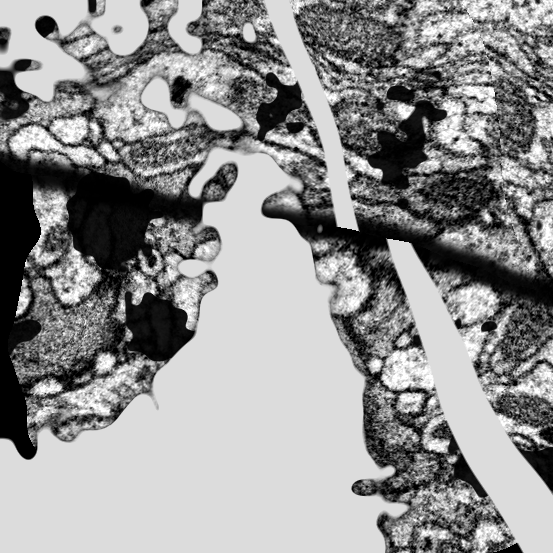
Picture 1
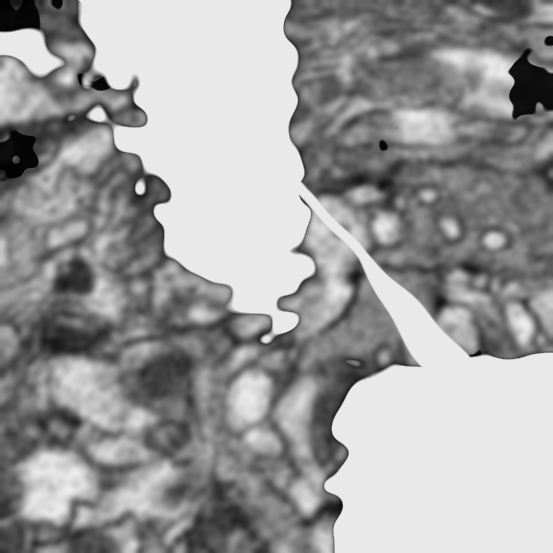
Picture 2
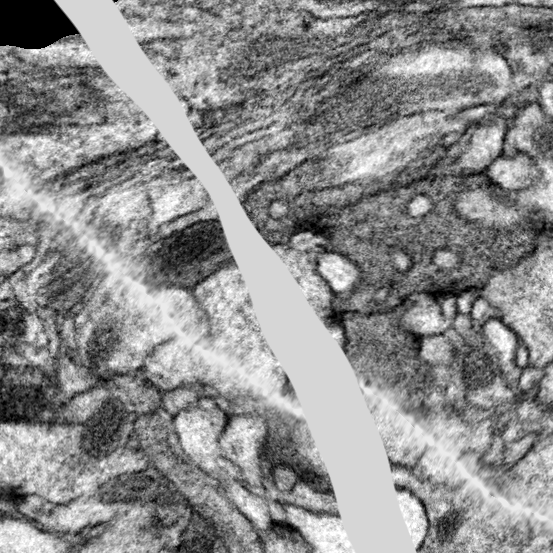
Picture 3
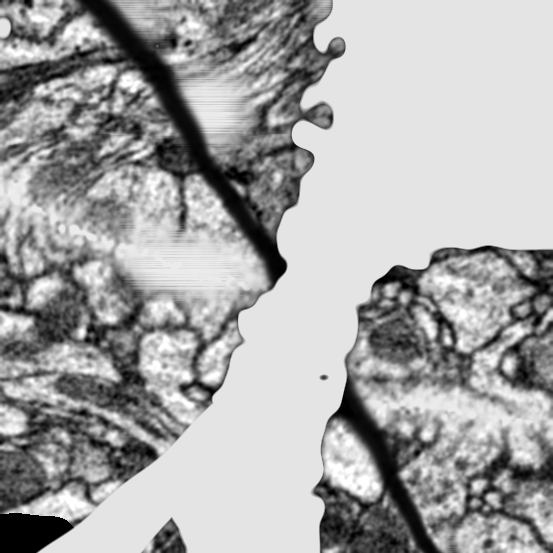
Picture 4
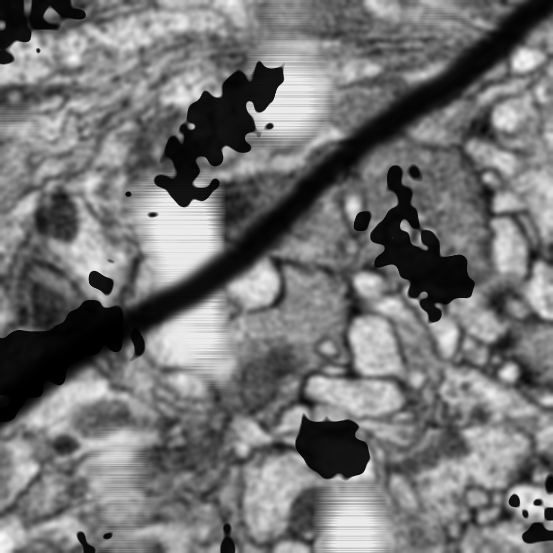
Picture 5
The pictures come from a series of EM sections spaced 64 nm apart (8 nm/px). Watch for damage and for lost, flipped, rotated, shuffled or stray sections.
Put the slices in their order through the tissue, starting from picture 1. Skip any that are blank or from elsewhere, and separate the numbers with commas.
1, 5, 2, 3, 4

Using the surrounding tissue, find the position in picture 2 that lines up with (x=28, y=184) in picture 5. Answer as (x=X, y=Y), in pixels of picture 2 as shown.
(x=39, y=256)

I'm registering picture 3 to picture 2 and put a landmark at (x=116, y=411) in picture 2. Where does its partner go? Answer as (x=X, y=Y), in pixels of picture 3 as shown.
(x=62, y=483)

